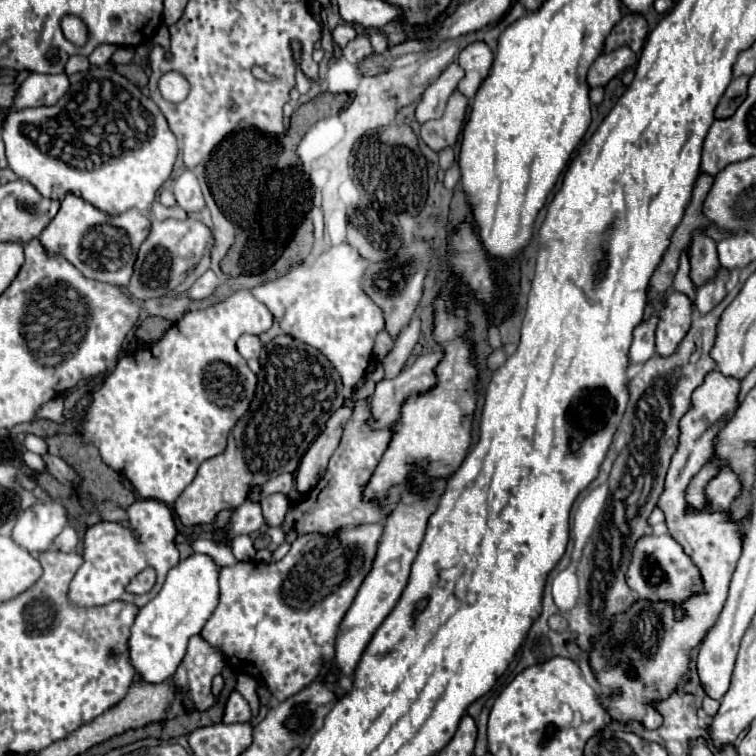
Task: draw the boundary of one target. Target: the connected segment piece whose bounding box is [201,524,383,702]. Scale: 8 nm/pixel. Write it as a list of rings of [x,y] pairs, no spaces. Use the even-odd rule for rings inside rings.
[[[383,524],[343,526],[335,534],[325,534],[325,536],[299,534],[299,538],[291,544],[291,550],[279,562],[265,564],[251,560],[221,568],[219,576],[221,600],[213,616],[203,626],[201,638],[205,638],[211,646],[221,648],[233,670],[265,684],[267,690],[275,696],[275,700],[283,702],[295,696],[319,676],[323,660],[329,658],[333,660],[339,624],[345,612],[349,610],[361,582],[371,572],[381,534],[383,534]]]

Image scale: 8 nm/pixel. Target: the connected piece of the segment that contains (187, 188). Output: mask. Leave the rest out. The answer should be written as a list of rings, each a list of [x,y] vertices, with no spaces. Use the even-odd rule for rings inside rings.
[[[185,170],[177,180],[175,180],[175,200],[177,204],[187,212],[201,212],[205,208],[205,200],[199,188],[199,182],[191,170]]]

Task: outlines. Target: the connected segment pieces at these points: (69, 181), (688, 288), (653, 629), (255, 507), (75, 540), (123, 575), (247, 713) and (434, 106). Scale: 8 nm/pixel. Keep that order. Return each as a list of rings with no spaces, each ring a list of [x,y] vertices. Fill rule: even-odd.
[[[109,64],[91,66],[55,106],[7,112],[1,124],[1,138],[5,142],[9,168],[19,178],[29,180],[45,198],[63,200],[65,194],[77,194],[107,214],[137,208],[149,216],[155,194],[169,178],[177,158],[177,140],[161,110]]]
[[[683,252],[679,258],[679,265],[674,277],[673,288],[676,291],[686,294],[692,304],[695,301],[694,285],[689,277],[690,263],[687,252]]]
[[[717,370],[707,374],[705,382],[693,392],[693,406],[679,422],[679,448],[671,458],[665,492],[659,498],[659,506],[665,512],[665,522],[669,530],[703,574],[705,594],[697,594],[683,604],[687,616],[679,622],[673,618],[673,606],[669,602],[637,600],[629,612],[615,616],[611,628],[605,634],[593,638],[591,670],[597,678],[609,716],[617,720],[639,720],[647,730],[655,730],[661,726],[661,716],[651,702],[657,698],[663,700],[675,688],[685,686],[689,674],[689,650],[697,646],[717,622],[727,598],[735,564],[741,556],[743,524],[735,524],[729,516],[731,502],[741,492],[741,484],[729,468],[723,468],[719,476],[709,482],[709,506],[705,512],[689,510],[685,504],[685,488],[689,480],[701,470],[705,462],[711,460],[713,444],[719,430],[737,410],[737,392],[739,380],[727,378]],[[629,666],[635,666],[639,678],[627,678],[625,670]]]
[[[247,498],[243,502],[243,506],[239,506],[235,510],[233,522],[231,522],[231,528],[229,528],[229,534],[231,534],[231,538],[235,538],[239,534],[251,534],[251,532],[259,530],[261,526],[265,526],[261,504],[257,500]]]
[[[67,526],[57,538],[55,538],[55,546],[61,550],[61,552],[73,552],[79,544],[79,536],[77,536],[77,530],[73,526]]]
[[[137,500],[135,512],[129,512],[129,520],[131,526],[139,530],[141,534],[139,540],[131,536],[131,530],[113,522],[99,522],[87,530],[83,540],[85,564],[77,570],[71,582],[69,590],[71,602],[79,606],[103,606],[113,600],[125,600],[125,602],[135,602],[137,606],[145,606],[151,598],[157,596],[167,572],[179,562],[179,552],[173,542],[177,536],[173,512],[171,508],[167,508],[167,504],[159,500]],[[145,568],[153,568],[157,572],[155,586],[147,594],[129,594],[125,590],[127,584]]]
[[[233,690],[227,700],[223,722],[231,724],[231,722],[249,722],[249,720],[251,720],[251,710],[249,710],[247,700],[237,690]]]
[[[457,62],[449,64],[441,72],[441,76],[425,90],[421,102],[415,110],[417,120],[427,122],[427,120],[433,120],[433,118],[441,118],[443,110],[445,110],[445,104],[447,104],[449,96],[453,94],[453,90],[457,88],[461,78],[463,78],[463,68]]]

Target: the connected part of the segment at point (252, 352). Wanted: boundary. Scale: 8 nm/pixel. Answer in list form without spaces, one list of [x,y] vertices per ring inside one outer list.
[[[243,334],[243,336],[237,340],[237,350],[239,350],[239,354],[241,354],[245,360],[249,360],[249,358],[259,358],[261,348],[263,348],[263,344],[259,342],[257,336]]]

